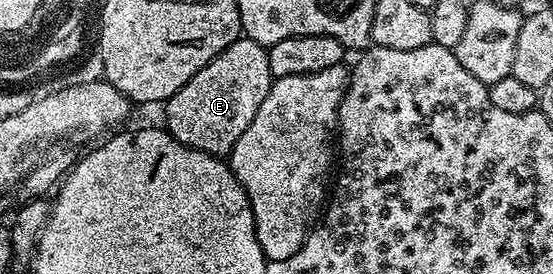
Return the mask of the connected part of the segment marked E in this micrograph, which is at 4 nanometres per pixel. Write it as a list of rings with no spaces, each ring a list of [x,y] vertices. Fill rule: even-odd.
[[[242,36],[230,44],[230,48],[214,56],[210,64],[202,67],[168,99],[163,107],[164,118],[168,121],[166,129],[183,146],[227,156],[234,144],[238,144],[238,136],[250,128],[250,120],[254,120],[262,100],[266,100],[273,81],[267,49]]]

